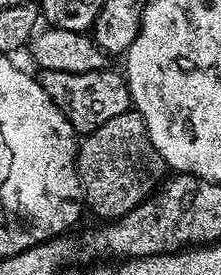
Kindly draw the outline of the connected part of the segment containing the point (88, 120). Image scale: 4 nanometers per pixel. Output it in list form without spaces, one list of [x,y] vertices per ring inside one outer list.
[[[48,68],[37,73],[36,79],[42,89],[52,98],[54,105],[68,118],[75,133],[85,134],[94,132],[108,118],[127,111],[131,107],[130,90],[125,79],[107,70],[91,70],[88,72],[61,72],[55,68]]]

